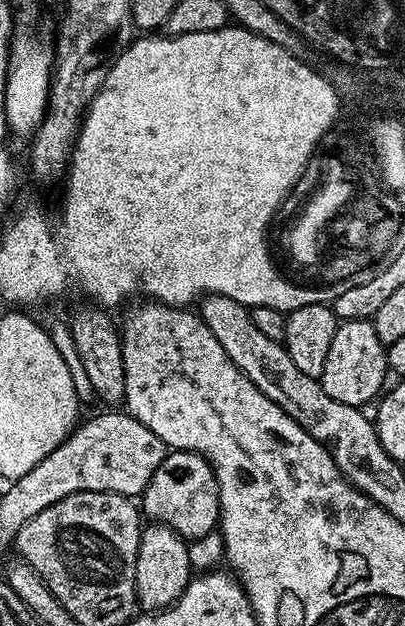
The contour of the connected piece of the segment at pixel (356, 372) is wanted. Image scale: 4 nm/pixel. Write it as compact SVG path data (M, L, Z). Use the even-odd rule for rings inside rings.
M365 318L339 321L336 336L332 336L332 345L328 348L328 360L324 360L320 379L324 392L328 392L332 400L340 400L340 404L362 408L373 403L383 393L382 381L388 375L386 351L387 347L376 336L373 321Z

